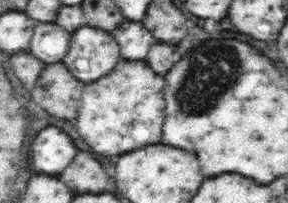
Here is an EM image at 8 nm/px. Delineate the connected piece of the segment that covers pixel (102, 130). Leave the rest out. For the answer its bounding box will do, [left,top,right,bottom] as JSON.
[75,62,165,158]

